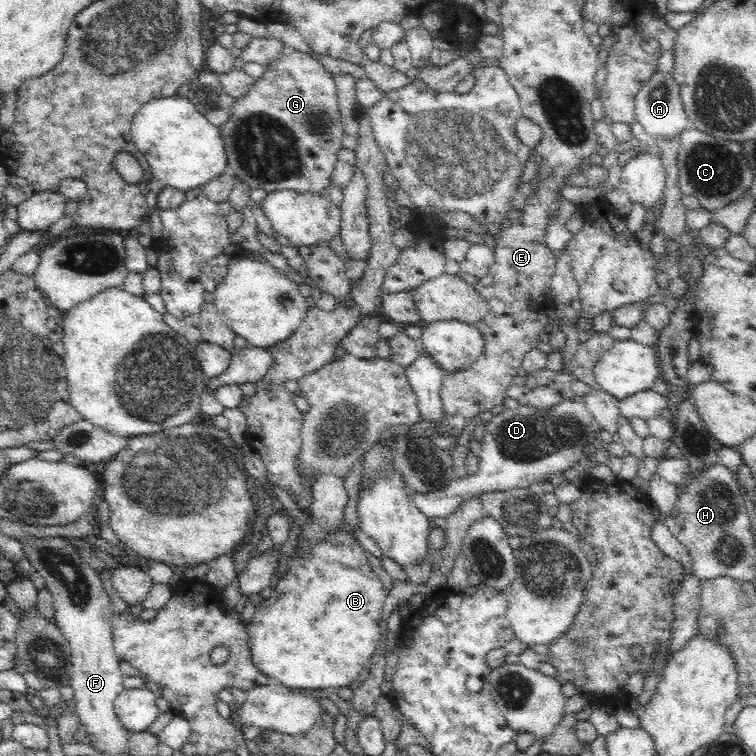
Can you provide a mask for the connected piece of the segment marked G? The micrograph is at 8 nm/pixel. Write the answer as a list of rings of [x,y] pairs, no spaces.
[[[284,46],[279,55],[262,65],[262,76],[252,81],[251,87],[239,97],[236,97],[229,108],[229,117],[227,121],[219,126],[219,133],[227,154],[227,169],[237,180],[241,180],[246,186],[253,188],[262,188],[264,192],[275,190],[294,190],[300,194],[320,194],[326,196],[326,190],[331,186],[330,176],[334,172],[336,162],[338,162],[338,152],[344,148],[344,125],[339,120],[337,112],[337,90],[336,81],[332,78],[333,74],[318,61],[311,53],[299,52],[294,48]]]

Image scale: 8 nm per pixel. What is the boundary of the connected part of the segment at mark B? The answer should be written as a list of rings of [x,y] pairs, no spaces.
[[[342,530],[326,535],[323,541],[310,548],[310,558],[296,560],[288,576],[278,579],[278,586],[273,586],[270,598],[260,604],[250,626],[246,625],[252,664],[271,681],[288,688],[316,690],[348,686],[371,662],[381,641],[379,626],[385,597],[382,583],[370,567],[360,542]]]

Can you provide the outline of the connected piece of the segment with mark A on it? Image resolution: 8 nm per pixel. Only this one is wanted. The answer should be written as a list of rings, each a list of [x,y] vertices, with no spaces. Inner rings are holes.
[[[656,72],[652,74],[652,78],[637,92],[634,110],[635,121],[642,126],[644,132],[654,138],[659,138],[659,140],[674,140],[674,138],[679,138],[681,132],[690,126],[683,102],[681,101],[679,87],[676,86],[671,73]]]

